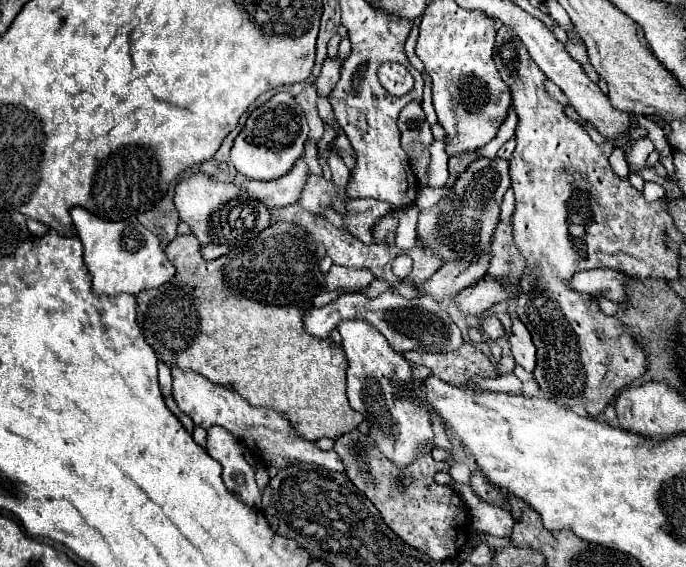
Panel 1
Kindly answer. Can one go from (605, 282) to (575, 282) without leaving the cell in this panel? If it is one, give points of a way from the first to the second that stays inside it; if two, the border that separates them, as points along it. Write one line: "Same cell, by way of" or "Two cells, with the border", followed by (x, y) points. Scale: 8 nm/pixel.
Same cell, by way of (591, 287)

